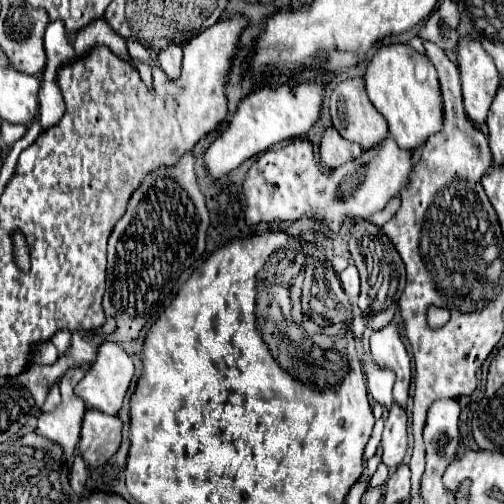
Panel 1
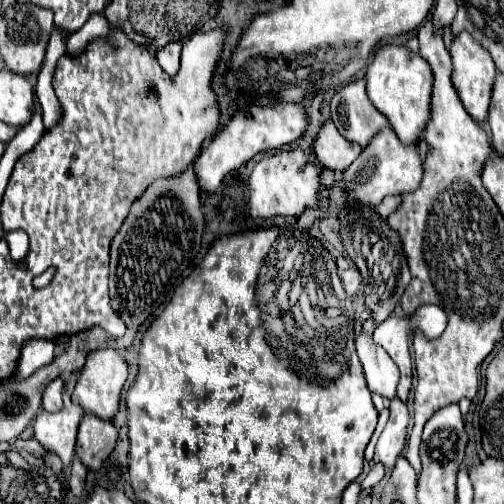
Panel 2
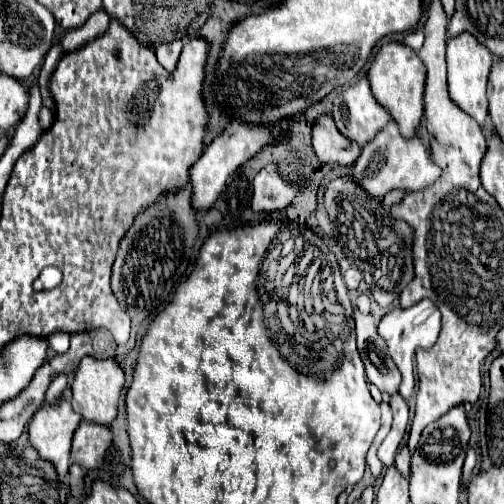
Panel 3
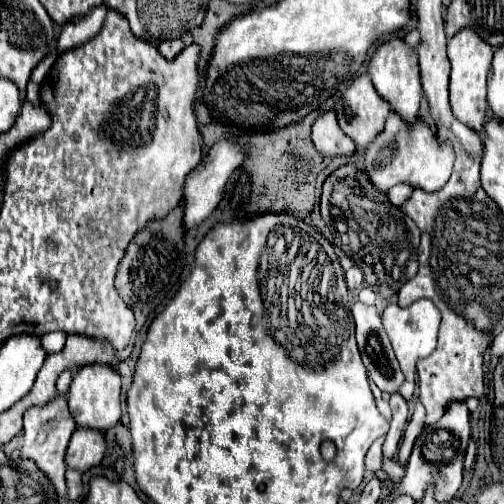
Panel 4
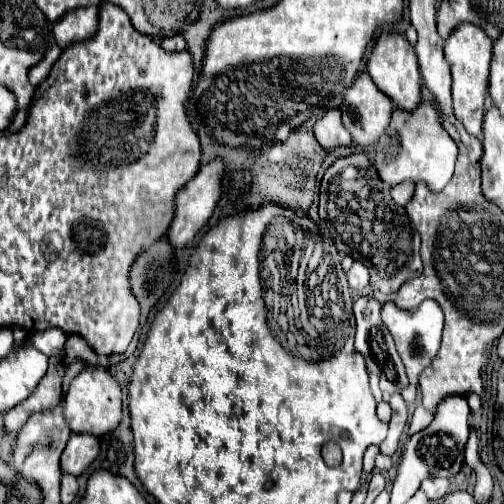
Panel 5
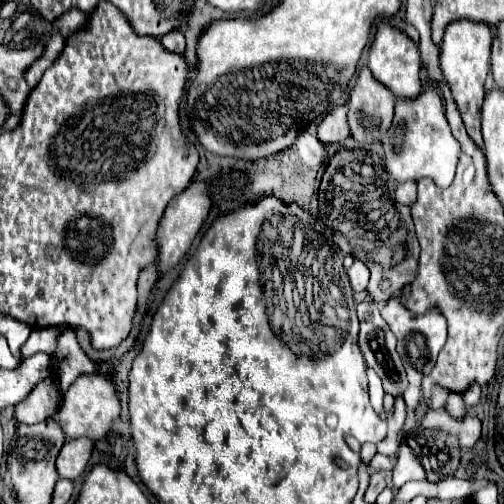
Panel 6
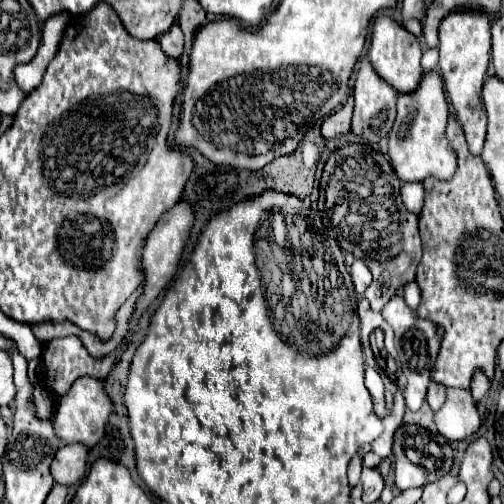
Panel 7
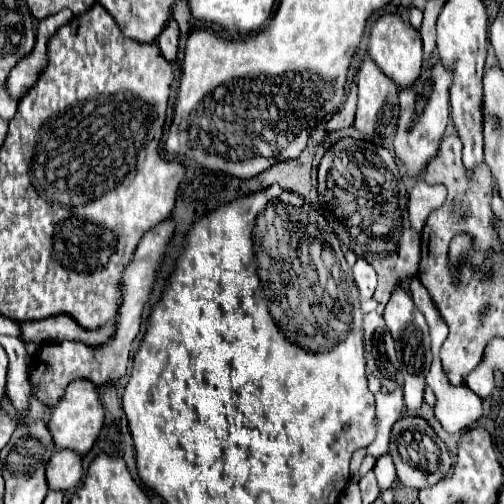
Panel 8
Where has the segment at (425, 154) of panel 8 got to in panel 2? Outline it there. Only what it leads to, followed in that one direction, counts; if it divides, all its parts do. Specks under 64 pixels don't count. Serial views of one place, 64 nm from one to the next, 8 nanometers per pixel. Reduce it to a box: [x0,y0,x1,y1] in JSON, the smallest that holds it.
[342,126,424,208]

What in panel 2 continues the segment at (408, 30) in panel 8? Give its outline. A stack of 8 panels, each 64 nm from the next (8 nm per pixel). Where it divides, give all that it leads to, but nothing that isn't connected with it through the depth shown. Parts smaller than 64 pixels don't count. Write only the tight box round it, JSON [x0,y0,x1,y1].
[366,44,432,144]

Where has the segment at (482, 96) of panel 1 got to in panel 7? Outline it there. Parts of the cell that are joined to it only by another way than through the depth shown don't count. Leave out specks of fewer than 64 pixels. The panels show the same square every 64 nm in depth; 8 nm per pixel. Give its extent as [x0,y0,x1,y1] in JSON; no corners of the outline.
[438,10,490,156]

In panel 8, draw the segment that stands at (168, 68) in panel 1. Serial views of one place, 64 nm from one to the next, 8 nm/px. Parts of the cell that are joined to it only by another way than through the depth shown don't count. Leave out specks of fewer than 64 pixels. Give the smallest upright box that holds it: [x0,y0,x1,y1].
[156,18,178,60]

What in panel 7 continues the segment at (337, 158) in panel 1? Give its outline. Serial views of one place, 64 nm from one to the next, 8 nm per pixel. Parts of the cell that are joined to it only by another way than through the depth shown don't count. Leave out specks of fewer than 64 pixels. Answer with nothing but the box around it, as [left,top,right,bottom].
[322,96,352,138]

